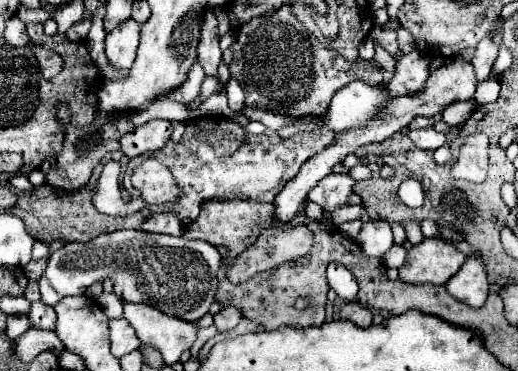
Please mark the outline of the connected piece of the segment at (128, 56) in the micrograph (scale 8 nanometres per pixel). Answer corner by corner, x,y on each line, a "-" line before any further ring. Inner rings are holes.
134,19
122,23
114,31
106,35
106,57
108,63
116,69
130,69
134,59
136,59
136,49
138,49
138,39
140,39
140,23

